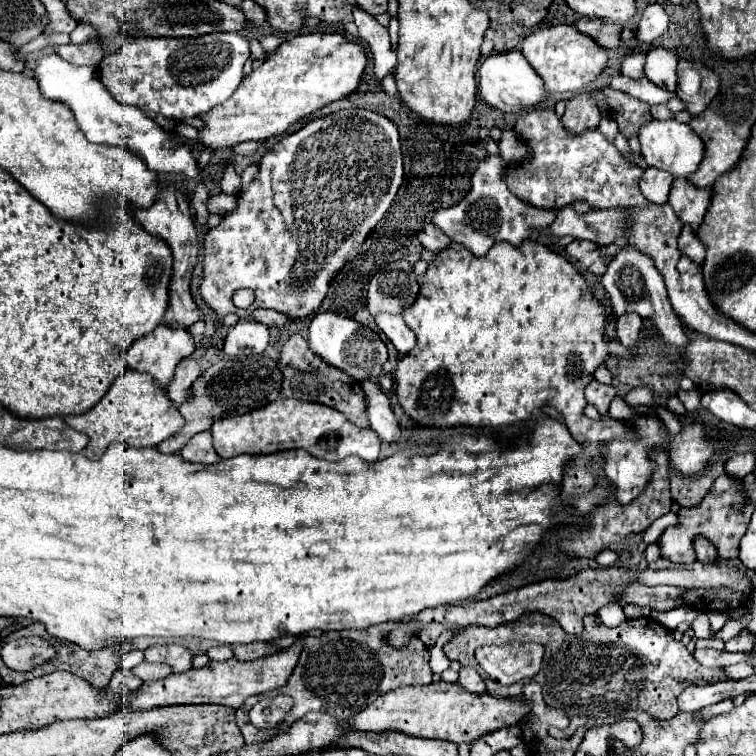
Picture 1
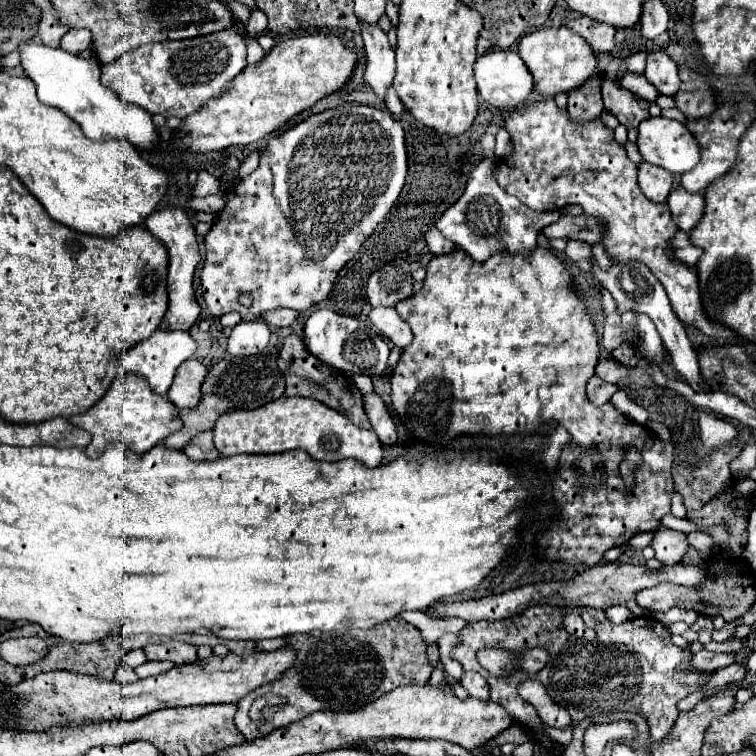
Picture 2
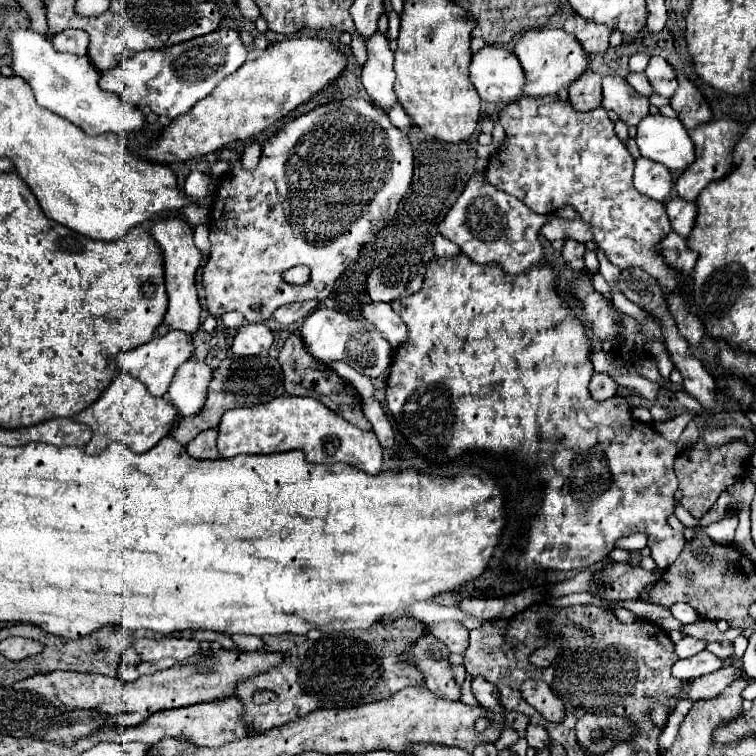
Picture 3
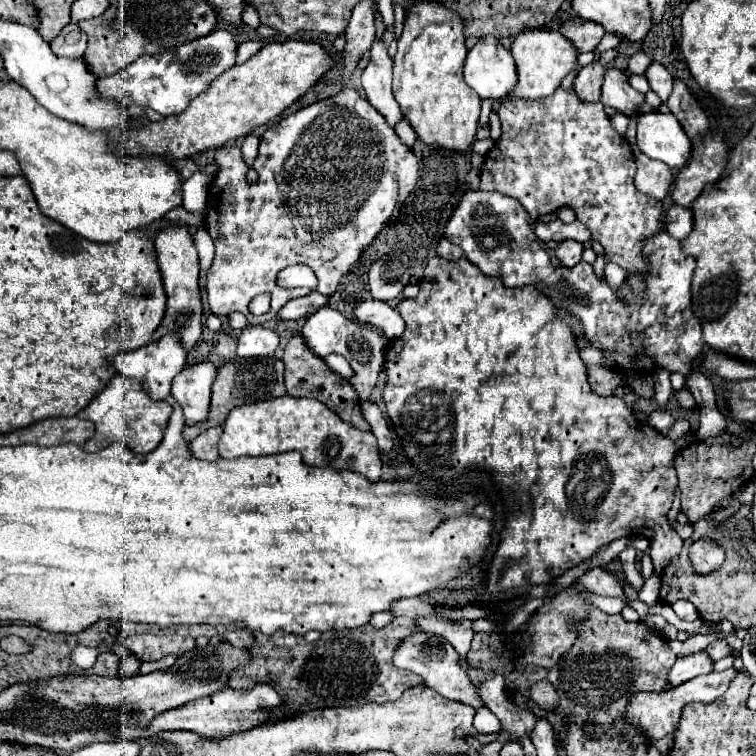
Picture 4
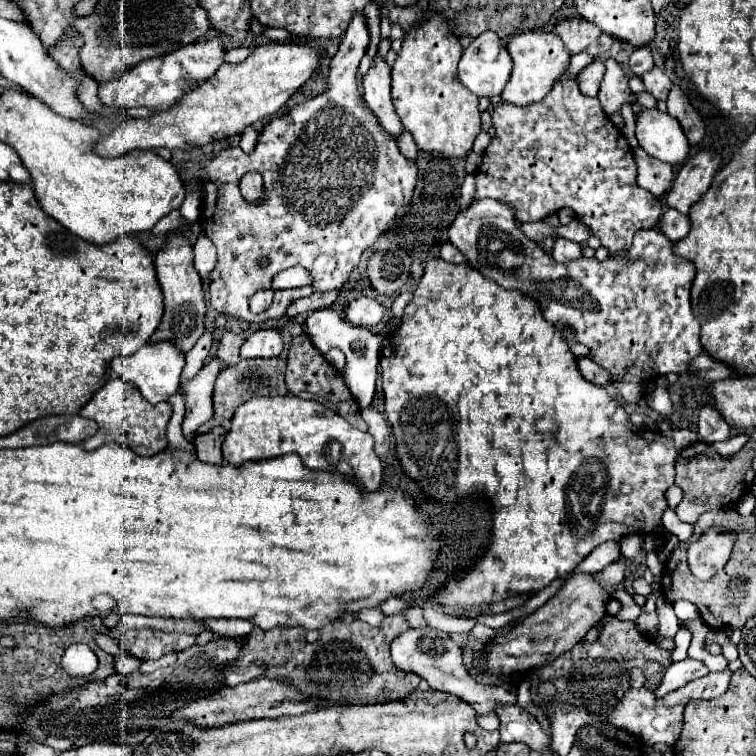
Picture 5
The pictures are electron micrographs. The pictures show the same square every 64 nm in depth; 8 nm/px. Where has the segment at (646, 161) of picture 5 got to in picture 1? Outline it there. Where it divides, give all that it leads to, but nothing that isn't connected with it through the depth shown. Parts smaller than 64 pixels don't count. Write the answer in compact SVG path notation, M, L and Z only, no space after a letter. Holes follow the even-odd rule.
M648 168L640 180L640 192L644 194L646 200L650 200L654 204L664 204L664 202L668 202L668 192L670 192L672 180L674 180L672 174L664 172L664 170Z

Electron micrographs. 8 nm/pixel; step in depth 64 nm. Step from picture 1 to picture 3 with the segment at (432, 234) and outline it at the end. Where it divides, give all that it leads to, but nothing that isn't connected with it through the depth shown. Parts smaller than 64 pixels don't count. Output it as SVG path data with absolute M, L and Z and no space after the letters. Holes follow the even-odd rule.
M436 234L436 236L432 238L432 248L434 248L434 254L436 254L436 256L446 256L446 258L456 256L456 254L460 252L460 248L458 248L456 244L448 242L448 240L446 240L444 236L440 236L440 234Z

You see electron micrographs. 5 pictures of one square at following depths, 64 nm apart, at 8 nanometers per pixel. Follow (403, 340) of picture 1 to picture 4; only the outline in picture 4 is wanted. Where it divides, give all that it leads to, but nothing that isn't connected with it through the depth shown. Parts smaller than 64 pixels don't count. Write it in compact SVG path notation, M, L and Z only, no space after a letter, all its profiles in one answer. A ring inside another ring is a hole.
M376 300L360 302L354 308L354 316L362 324L370 324L370 326L384 330L384 336L388 340L400 338L404 334L404 328L406 328L402 316L388 302L376 302Z

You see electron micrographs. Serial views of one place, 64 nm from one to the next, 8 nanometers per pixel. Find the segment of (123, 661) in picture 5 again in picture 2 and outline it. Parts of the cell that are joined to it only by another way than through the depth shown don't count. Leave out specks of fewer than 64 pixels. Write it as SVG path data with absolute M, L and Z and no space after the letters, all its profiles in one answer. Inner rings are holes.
M120 664L118 666L116 676L114 676L114 682L118 682L118 684L132 684L136 680L138 680L138 676L136 676L136 672L130 666L126 666L126 664Z

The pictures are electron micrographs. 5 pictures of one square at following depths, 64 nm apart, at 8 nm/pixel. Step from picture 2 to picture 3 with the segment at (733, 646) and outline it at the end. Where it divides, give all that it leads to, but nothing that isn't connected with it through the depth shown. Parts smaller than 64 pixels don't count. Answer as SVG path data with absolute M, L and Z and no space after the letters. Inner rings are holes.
M729 641L708 642L706 650L710 650L712 654L716 654L718 658L729 658L734 653L733 643Z

